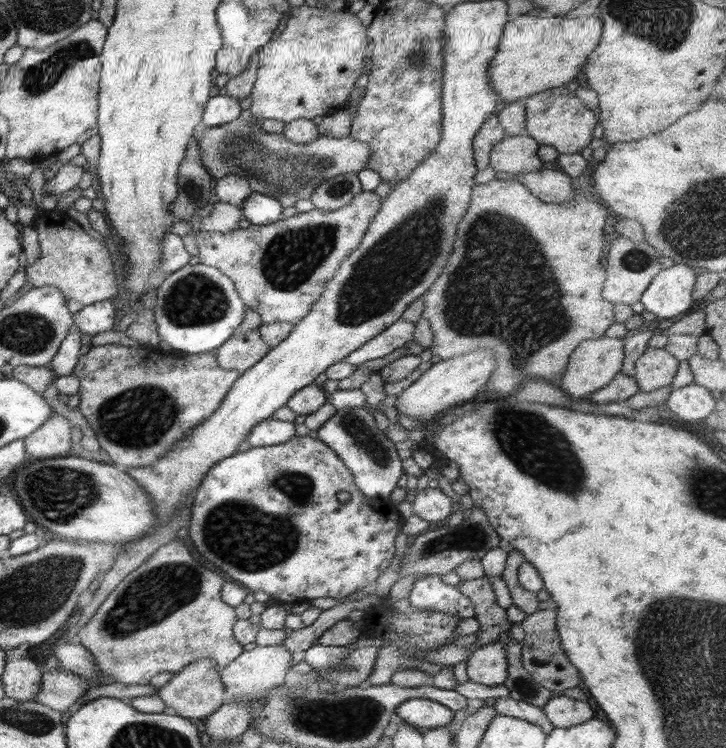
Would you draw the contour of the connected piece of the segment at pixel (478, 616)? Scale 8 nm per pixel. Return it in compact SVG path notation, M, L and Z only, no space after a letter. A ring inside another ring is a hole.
M488 577L461 580L455 588L473 603L473 618L479 623L475 647L497 643L499 636L508 632L511 623L506 618L506 610L497 605Z

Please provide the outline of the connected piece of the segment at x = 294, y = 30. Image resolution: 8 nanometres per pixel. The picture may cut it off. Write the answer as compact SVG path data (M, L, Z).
M303 3L289 10L290 15L285 28L275 40L269 40L257 53L256 79L251 92L248 106L253 119L270 119L289 123L303 118L311 120L315 116L326 117L334 111L343 109L343 102L349 96L357 76L363 68L363 58L367 52L366 30L361 20L348 10L330 11L326 6L311 7Z

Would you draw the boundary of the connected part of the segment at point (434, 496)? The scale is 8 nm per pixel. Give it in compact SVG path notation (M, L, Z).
M425 488L425 490L417 491L412 501L412 509L421 520L432 523L443 520L451 514L452 501L453 498L445 496L441 490Z

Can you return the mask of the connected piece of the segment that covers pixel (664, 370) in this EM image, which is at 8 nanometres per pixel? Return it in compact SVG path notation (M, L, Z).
M647 347L639 358L635 359L634 379L638 390L651 392L670 384L675 376L678 360L664 348Z

